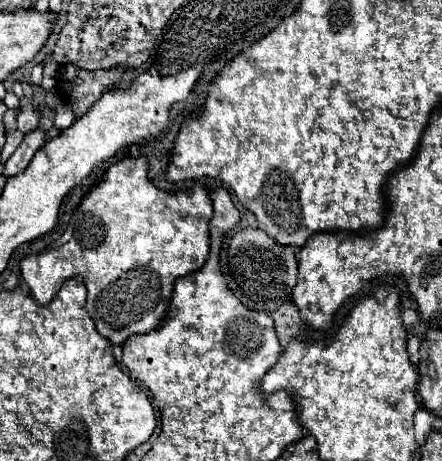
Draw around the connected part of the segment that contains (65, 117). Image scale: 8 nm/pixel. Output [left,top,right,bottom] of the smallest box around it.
[53,103,73,131]

